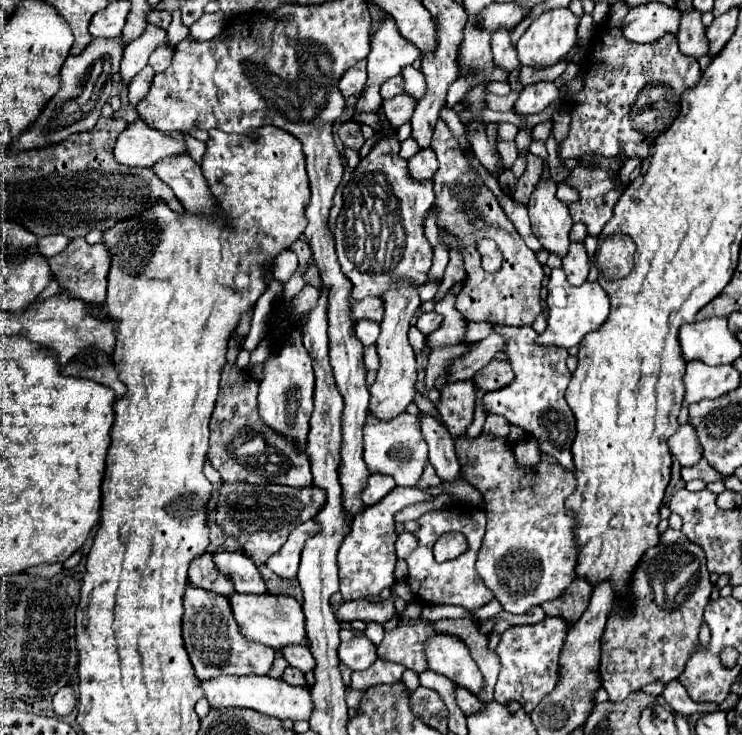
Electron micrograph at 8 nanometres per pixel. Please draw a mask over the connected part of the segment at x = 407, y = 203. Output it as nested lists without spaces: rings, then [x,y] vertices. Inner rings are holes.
[[[378,112],[378,114],[380,114],[382,124],[376,130],[376,134],[380,136],[380,140],[374,142],[370,154],[360,160],[360,164],[356,166],[356,170],[352,174],[352,180],[344,186],[344,206],[336,220],[336,232],[334,232],[338,262],[342,266],[342,272],[354,284],[352,298],[356,302],[366,296],[382,296],[392,286],[396,286],[394,280],[398,280],[398,284],[408,282],[412,286],[420,286],[428,280],[428,272],[432,266],[432,246],[424,234],[422,222],[424,222],[428,208],[434,202],[434,182],[432,180],[416,182],[408,174],[408,160],[404,160],[398,154],[400,152],[398,130],[386,120],[386,116],[382,112]]]

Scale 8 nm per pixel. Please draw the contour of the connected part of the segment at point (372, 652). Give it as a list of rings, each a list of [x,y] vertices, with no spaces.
[[[364,634],[342,642],[338,648],[338,656],[350,670],[366,670],[378,660],[376,646]]]

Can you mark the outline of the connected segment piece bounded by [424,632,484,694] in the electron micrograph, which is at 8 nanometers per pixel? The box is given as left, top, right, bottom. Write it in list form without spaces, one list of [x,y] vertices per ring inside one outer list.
[[[434,632],[424,642],[424,652],[430,670],[448,676],[458,686],[464,686],[474,694],[480,692],[480,684],[484,684],[484,680],[470,656],[470,650],[460,638]]]

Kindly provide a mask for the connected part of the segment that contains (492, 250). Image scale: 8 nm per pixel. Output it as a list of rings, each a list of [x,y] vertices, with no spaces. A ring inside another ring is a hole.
[[[482,240],[478,244],[478,252],[482,254],[482,268],[488,274],[496,274],[502,268],[502,252],[492,244],[492,240]]]

